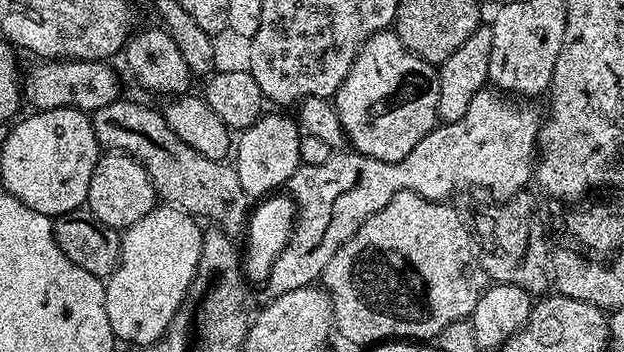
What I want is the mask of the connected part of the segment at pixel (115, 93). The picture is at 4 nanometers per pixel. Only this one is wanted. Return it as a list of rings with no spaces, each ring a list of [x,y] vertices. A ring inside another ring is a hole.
[[[75,58],[72,60],[37,60],[34,66],[24,71],[23,98],[34,111],[54,110],[71,106],[78,110],[95,111],[118,101],[122,97],[121,82],[105,60]]]

